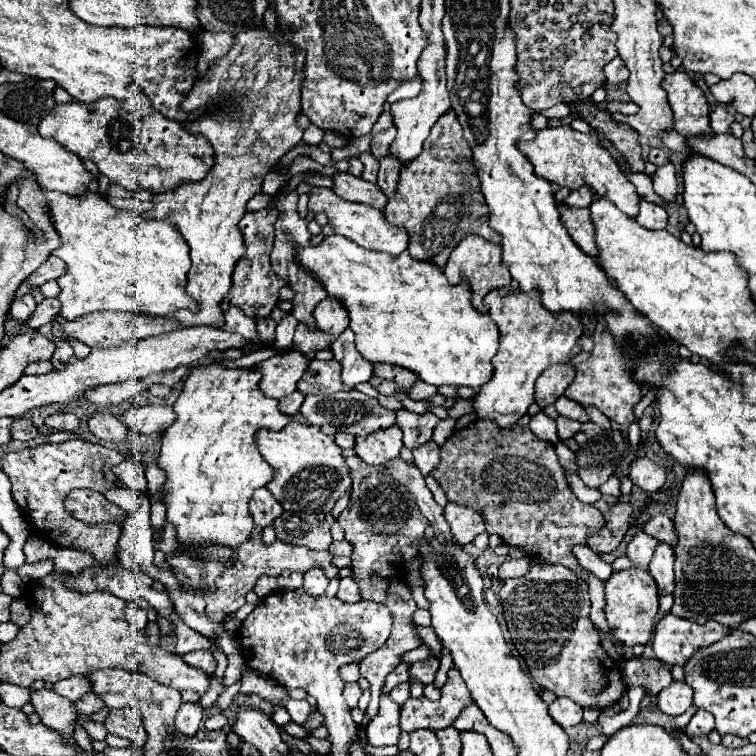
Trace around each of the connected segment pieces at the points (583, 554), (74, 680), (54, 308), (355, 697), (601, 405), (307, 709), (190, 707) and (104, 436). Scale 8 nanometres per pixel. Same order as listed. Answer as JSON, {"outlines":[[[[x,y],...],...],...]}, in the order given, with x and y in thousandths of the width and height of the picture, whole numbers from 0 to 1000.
{"outlines":[[[[761,721],[758,731],[761,731],[766,747],[769,747],[771,753],[782,755],[782,758],[784,758],[787,763],[792,763],[795,769],[803,769],[803,766],[808,763],[808,758],[811,758],[808,747],[800,745],[800,742],[798,742],[790,731],[784,731],[776,721]]],[[[91,896],[91,898],[73,903],[70,914],[94,927],[104,927],[104,922],[110,922],[112,917],[120,914],[120,901],[115,896]]],[[[57,396],[57,398],[49,403],[46,414],[41,414],[41,419],[33,425],[33,430],[41,433],[41,435],[52,435],[52,433],[62,430],[78,411],[81,411],[78,396]]],[[[456,903],[454,922],[456,922],[456,927],[459,927],[459,933],[462,933],[464,938],[472,935],[472,927],[475,927],[475,922],[478,922],[478,911],[475,911],[475,906],[472,906],[472,903]]],[[[798,425],[790,427],[787,440],[782,443],[787,451],[787,459],[782,464],[779,478],[769,480],[763,485],[763,496],[758,507],[750,512],[747,525],[766,533],[769,538],[787,538],[798,549],[803,549],[808,557],[819,562],[835,562],[840,557],[840,536],[848,530],[848,509],[835,499],[835,488],[840,483],[824,483],[824,472],[819,472],[819,464],[813,462],[813,448],[798,435]]],[[[377,922],[377,925],[372,925],[372,933],[380,938],[380,943],[385,946],[385,954],[390,954],[390,956],[403,956],[406,954],[406,948],[417,940],[417,935],[411,935],[403,925],[398,925],[398,927],[393,927],[393,925],[385,925],[385,922]]],[[[242,930],[239,938],[237,938],[237,943],[234,943],[234,948],[231,948],[231,962],[234,962],[242,972],[253,975],[253,972],[258,972],[261,964],[263,964],[266,946],[269,946],[269,938],[266,938],[263,930]]],[[[134,544],[118,552],[118,570],[131,578],[134,583],[149,583],[149,586],[165,586],[168,583],[168,565],[163,557],[157,557],[157,549]]]]}

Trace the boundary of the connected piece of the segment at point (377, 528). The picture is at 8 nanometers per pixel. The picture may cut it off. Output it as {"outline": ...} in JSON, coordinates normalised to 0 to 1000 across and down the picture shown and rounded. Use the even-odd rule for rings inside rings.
{"outline":[[[472,602],[459,604],[459,615],[467,631],[464,660],[462,660],[462,671],[448,681],[446,689],[456,702],[456,713],[467,724],[464,755],[478,779],[480,792],[509,798],[520,813],[520,835],[512,851],[501,856],[496,864],[485,866],[475,877],[478,896],[483,896],[491,906],[491,930],[483,938],[485,948],[475,959],[475,962],[483,962],[501,938],[501,919],[504,919],[512,890],[517,890],[530,877],[533,864],[546,861],[549,856],[560,851],[557,843],[549,837],[549,824],[546,824],[546,811],[552,800],[546,795],[544,779],[541,776],[536,779],[536,774],[530,774],[530,753],[536,745],[552,737],[549,724],[552,724],[552,716],[560,710],[565,687],[554,679],[554,671],[549,668],[549,660],[544,657],[544,652],[538,652],[538,647],[528,647],[520,631],[512,631],[512,626],[507,626],[507,618],[491,618],[480,612]],[[493,763],[501,763],[504,769],[499,774],[491,774]]]}

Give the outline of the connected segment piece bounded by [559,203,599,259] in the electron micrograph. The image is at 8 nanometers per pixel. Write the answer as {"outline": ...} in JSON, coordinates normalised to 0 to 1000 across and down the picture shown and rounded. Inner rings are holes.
{"outline":[[[739,269],[742,292],[750,300],[755,316],[771,329],[771,335],[782,335],[782,340],[792,343],[792,332],[787,329],[787,300],[782,298],[779,276],[753,276],[745,269]]]}

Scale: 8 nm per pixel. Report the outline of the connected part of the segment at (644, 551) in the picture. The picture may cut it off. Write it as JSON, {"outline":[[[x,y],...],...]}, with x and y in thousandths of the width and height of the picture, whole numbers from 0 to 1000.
{"outline":[[[845,702],[845,705],[837,710],[837,716],[832,718],[832,724],[829,724],[829,737],[832,737],[835,742],[840,742],[840,747],[843,747],[845,753],[856,753],[858,745],[861,745],[861,739],[864,739],[864,731],[866,731],[866,724],[869,724],[869,721],[872,721],[872,716],[866,716],[866,713],[858,710],[856,705]]]}

